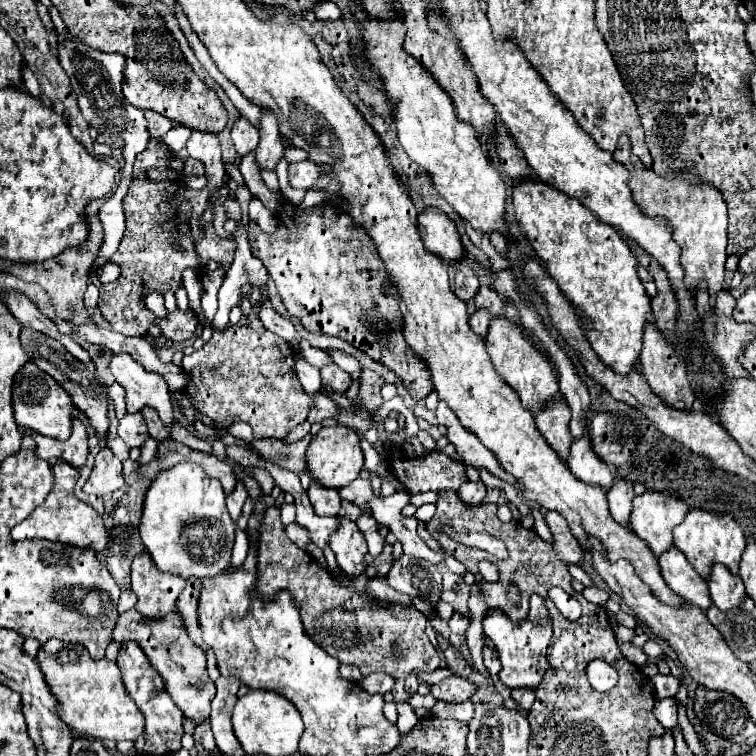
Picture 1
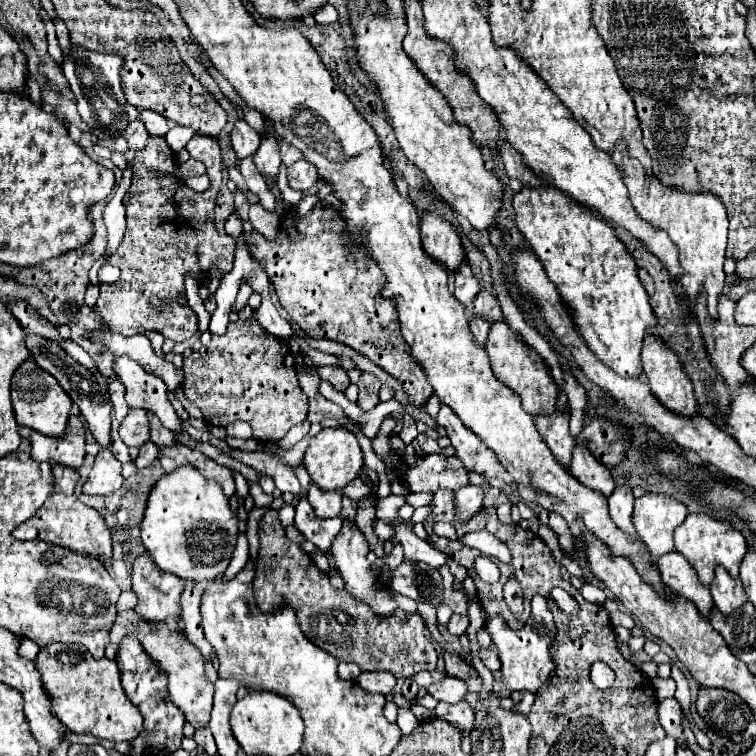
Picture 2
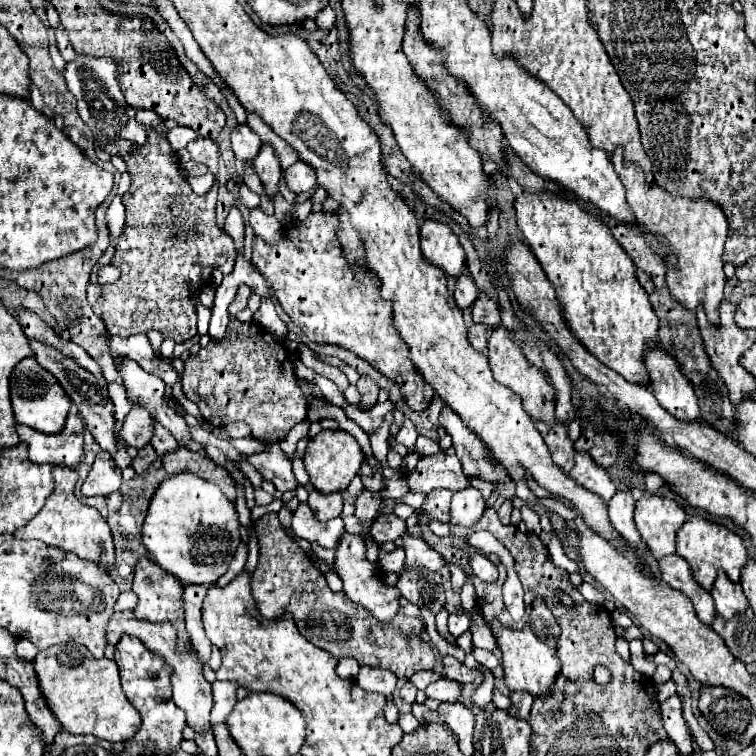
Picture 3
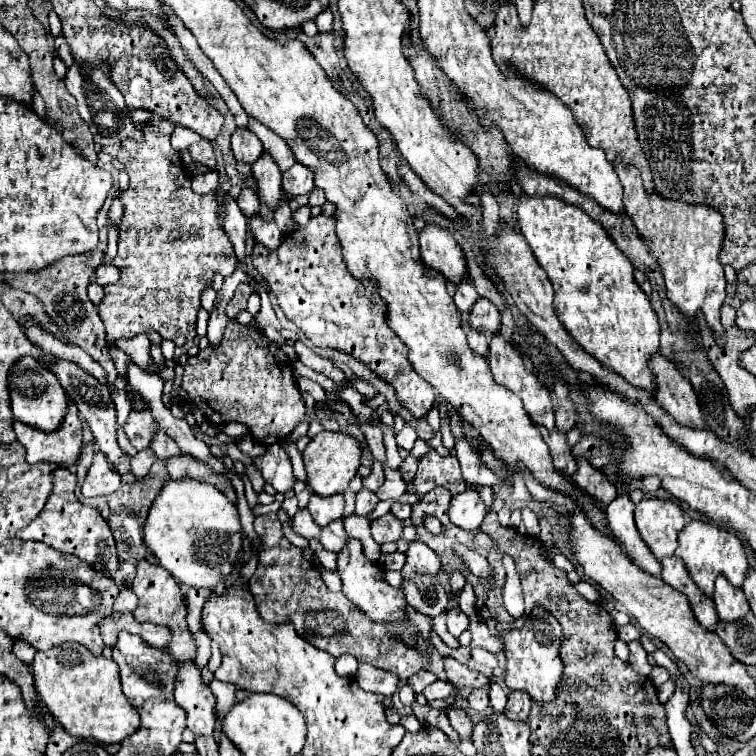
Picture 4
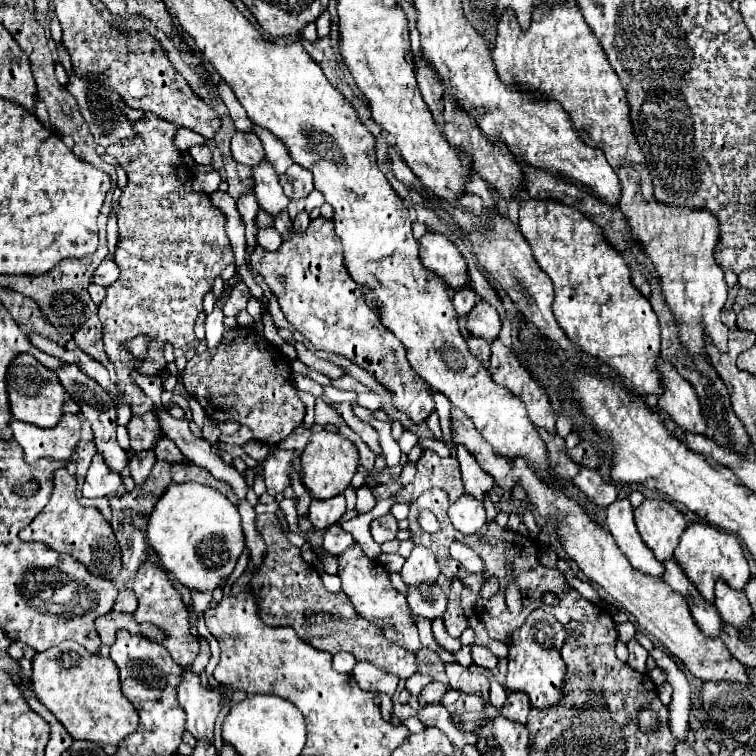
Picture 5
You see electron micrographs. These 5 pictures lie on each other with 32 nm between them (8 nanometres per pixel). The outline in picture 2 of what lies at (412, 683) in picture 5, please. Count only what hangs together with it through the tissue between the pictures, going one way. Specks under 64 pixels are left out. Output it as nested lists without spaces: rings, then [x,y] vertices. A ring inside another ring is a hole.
[[[420,671],[413,675],[414,681],[417,683],[419,688],[427,688],[429,685],[436,683],[442,678],[446,677],[446,672],[435,671]]]

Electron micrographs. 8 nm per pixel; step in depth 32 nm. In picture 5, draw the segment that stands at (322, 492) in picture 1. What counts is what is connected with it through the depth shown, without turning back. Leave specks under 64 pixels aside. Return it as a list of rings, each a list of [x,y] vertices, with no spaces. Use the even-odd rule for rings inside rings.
[[[344,494],[332,496],[332,500],[312,500],[310,502],[310,520],[316,528],[328,528],[338,522],[346,512]]]

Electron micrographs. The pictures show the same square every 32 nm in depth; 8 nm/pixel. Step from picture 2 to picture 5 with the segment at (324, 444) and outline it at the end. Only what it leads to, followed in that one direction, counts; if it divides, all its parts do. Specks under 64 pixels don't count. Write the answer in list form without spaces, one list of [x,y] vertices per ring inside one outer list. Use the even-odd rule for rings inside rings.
[[[322,430],[310,438],[310,442],[306,444],[302,452],[302,468],[304,468],[302,482],[310,490],[310,496],[320,498],[320,500],[332,498],[336,494],[342,494],[350,486],[350,480],[356,474],[358,464],[360,464],[358,448],[354,446],[354,442],[350,442],[348,438],[344,438],[338,432]]]

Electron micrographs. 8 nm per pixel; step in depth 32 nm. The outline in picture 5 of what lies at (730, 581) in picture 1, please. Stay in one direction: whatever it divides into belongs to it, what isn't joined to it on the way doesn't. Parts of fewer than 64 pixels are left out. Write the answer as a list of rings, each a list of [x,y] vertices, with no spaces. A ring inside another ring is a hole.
[[[724,580],[716,582],[714,606],[718,608],[722,622],[738,626],[738,628],[748,624],[750,618],[752,618],[752,608],[748,604],[746,594],[742,590],[728,588],[728,584],[724,584]]]

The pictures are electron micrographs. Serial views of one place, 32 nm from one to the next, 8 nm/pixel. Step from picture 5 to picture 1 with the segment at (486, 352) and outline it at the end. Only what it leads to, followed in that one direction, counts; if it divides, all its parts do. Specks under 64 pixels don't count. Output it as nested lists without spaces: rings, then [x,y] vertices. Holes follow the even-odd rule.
[[[474,312],[472,318],[470,318],[470,328],[472,328],[476,334],[484,336],[486,330],[488,330],[488,322],[490,322],[490,316],[488,316],[486,312]]]

